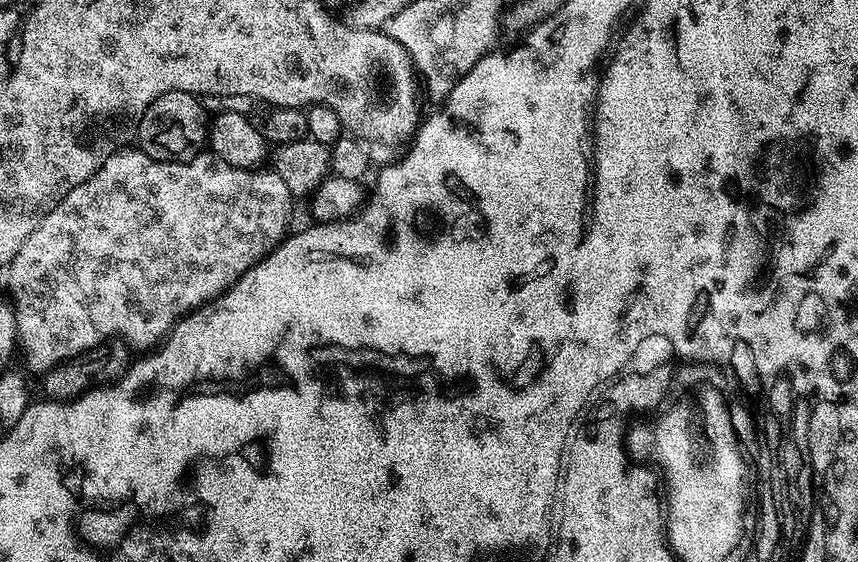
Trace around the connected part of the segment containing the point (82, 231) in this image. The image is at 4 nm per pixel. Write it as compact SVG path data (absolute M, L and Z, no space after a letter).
M139 150L128 151L115 152L110 158L106 158L106 162L94 175L82 182L82 186L74 186L74 190L70 190L70 194L66 194L66 198L62 198L62 202L58 202L58 206L54 206L54 210L50 210L50 214L46 214L46 218L42 218L38 226L34 226L34 234L30 234L26 242L22 242L22 250L14 254L11 264L6 269L8 292L12 295L10 308L16 315L16 339L19 351L24 351L29 373L48 372L54 366L65 364L66 361L81 356L83 352L97 348L113 338L119 338L132 350L155 349L172 331L172 327L181 316L188 315L195 308L201 308L210 300L217 300L226 289L234 286L234 282L238 282L238 278L242 278L242 274L246 274L246 270L250 270L260 260L265 260L289 231L288 215L292 212L294 197L290 190L286 190L286 182L282 182L282 178L278 178L276 172L230 166L222 162L222 158L211 154L201 154L192 160L177 162L155 160Z

